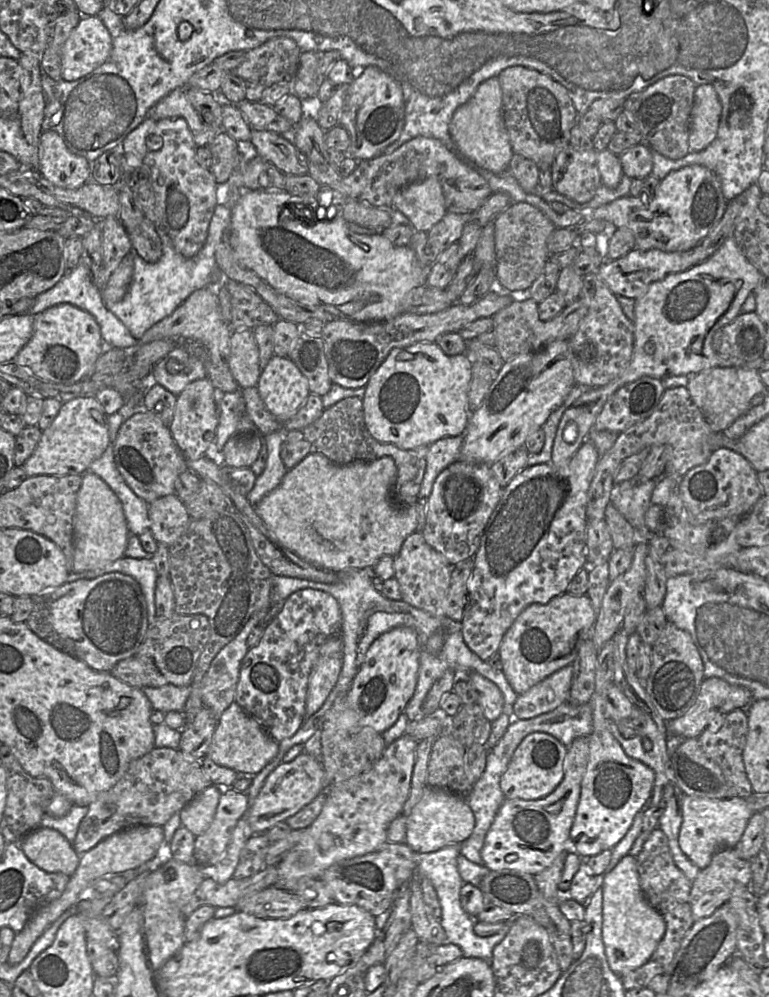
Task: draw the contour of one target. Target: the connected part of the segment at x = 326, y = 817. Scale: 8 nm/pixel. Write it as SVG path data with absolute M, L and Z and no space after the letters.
M403 734L401 737L393 741L391 744L387 745L381 758L374 764L374 766L367 772L361 773L357 776L354 776L335 787L331 788L328 795L326 796L325 803L323 804L322 810L318 817L315 819L315 821L306 828L306 831L304 832L304 837L300 840L300 842L295 845L290 851L288 851L281 861L278 863L278 879L275 884L280 884L281 882L288 882L288 881L297 881L300 878L303 877L309 877L309 878L319 878L322 873L329 868L331 865L340 862L345 859L351 859L358 856L363 856L366 854L369 854L371 852L376 851L381 845L383 845L385 842L388 841L387 839L387 830L390 825L390 823L398 817L403 810L404 803L409 797L410 794L410 788L411 788L411 780L412 780L412 774L415 764L415 758L416 758L416 750L418 746L417 740L412 738L411 736L407 734Z

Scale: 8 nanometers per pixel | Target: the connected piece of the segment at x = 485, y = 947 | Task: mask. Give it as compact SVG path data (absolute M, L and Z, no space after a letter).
M451 844L435 852L418 853L417 875L427 877L437 893L441 907L439 922L446 933L447 943L459 946L463 956L480 958L491 964L494 947L507 934L501 935L501 933L498 933L488 937L481 937L475 934L473 928L476 920L464 911L460 902L460 889L464 884L457 867L457 858L461 855L460 846L461 844Z

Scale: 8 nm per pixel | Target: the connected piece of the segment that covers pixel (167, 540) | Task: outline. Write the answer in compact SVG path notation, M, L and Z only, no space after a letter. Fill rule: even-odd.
M176 493L154 500L148 505L150 530L157 541L171 547L186 531L191 517Z

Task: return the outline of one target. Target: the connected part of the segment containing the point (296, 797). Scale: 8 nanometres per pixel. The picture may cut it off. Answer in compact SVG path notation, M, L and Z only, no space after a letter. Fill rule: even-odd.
M306 752L290 762L281 762L266 778L256 798L250 803L245 818L251 835L265 833L278 822L293 816L324 790L323 764Z

